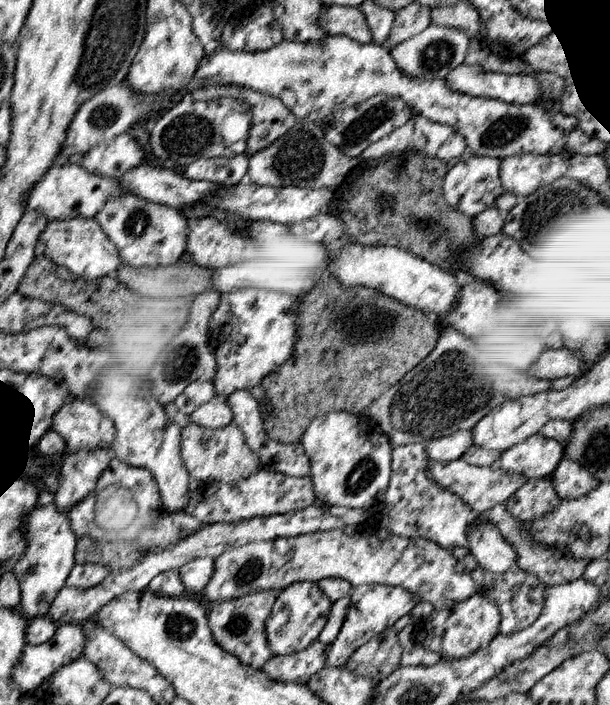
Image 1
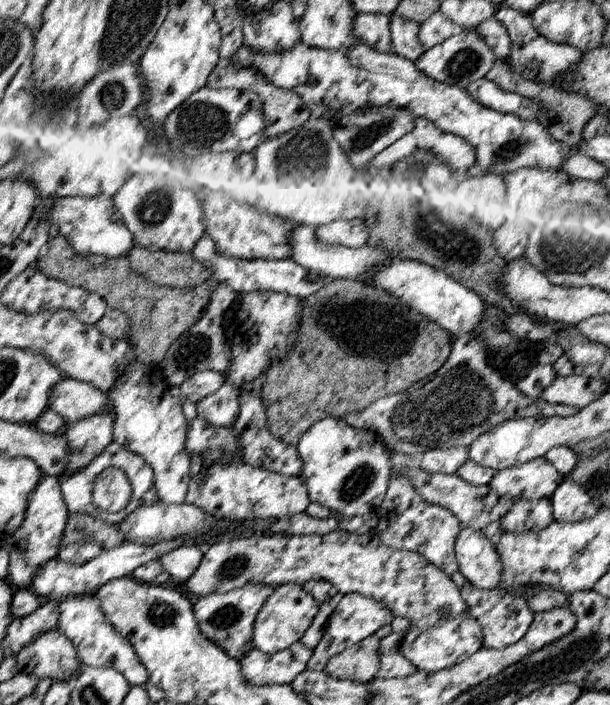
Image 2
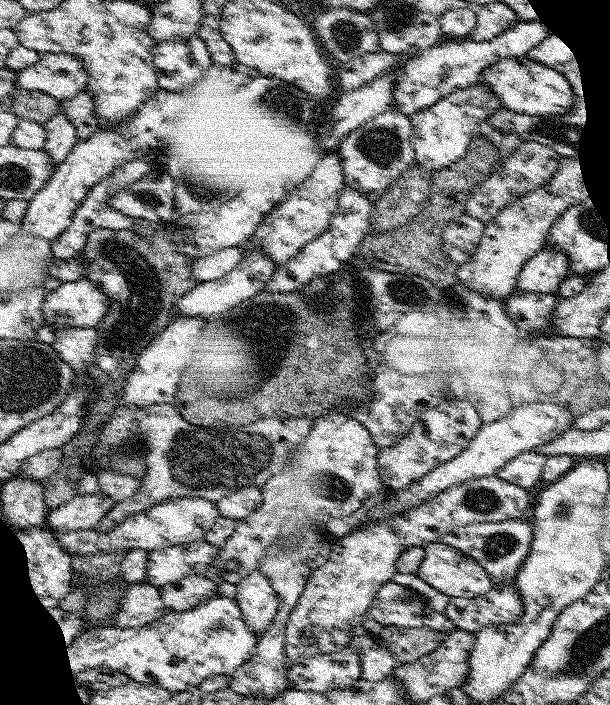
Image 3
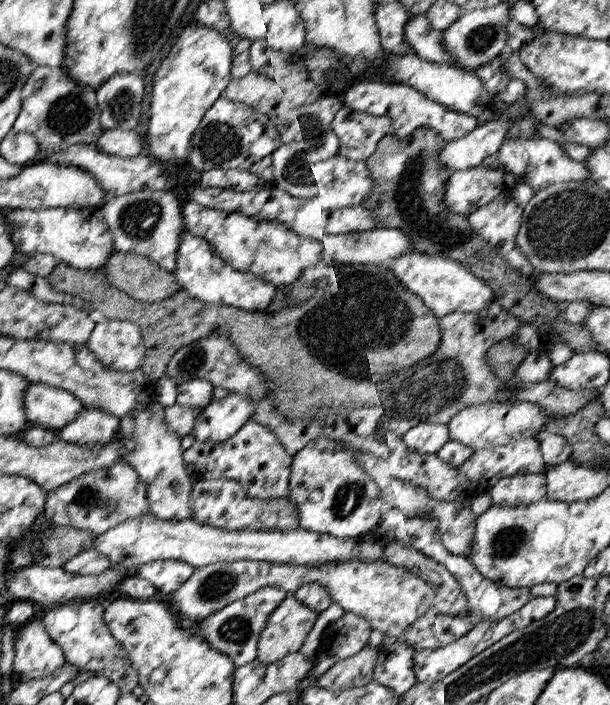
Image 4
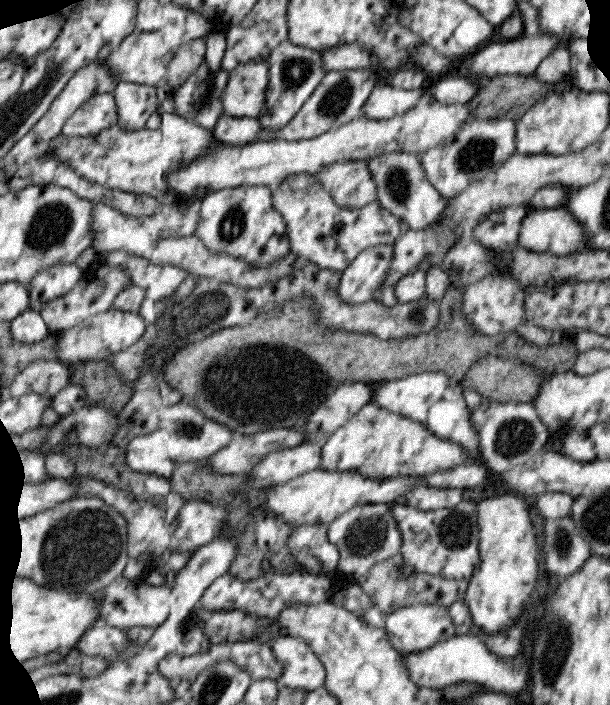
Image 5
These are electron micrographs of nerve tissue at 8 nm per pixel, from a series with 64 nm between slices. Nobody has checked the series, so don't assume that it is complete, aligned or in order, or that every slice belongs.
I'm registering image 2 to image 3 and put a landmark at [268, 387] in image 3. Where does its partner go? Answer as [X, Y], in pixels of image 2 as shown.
[362, 368]

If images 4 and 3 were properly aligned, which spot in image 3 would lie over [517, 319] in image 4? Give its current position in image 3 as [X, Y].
[105, 439]

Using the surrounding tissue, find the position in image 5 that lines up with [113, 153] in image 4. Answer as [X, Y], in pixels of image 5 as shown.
[555, 492]

